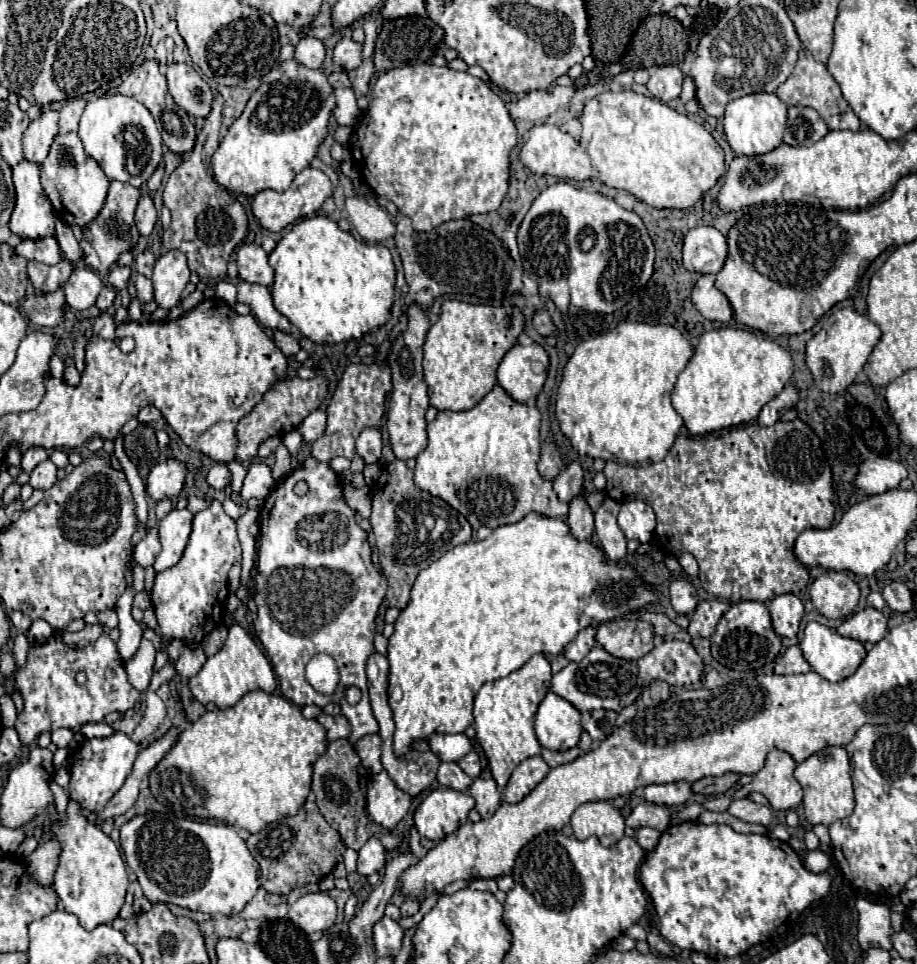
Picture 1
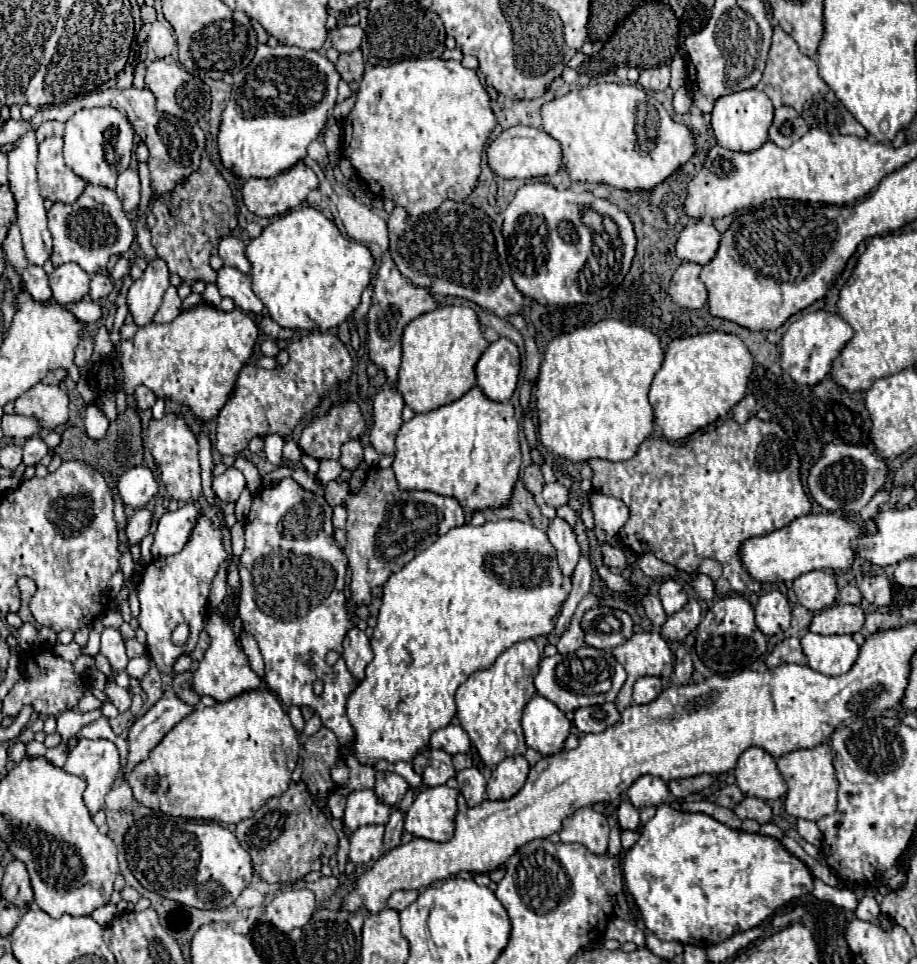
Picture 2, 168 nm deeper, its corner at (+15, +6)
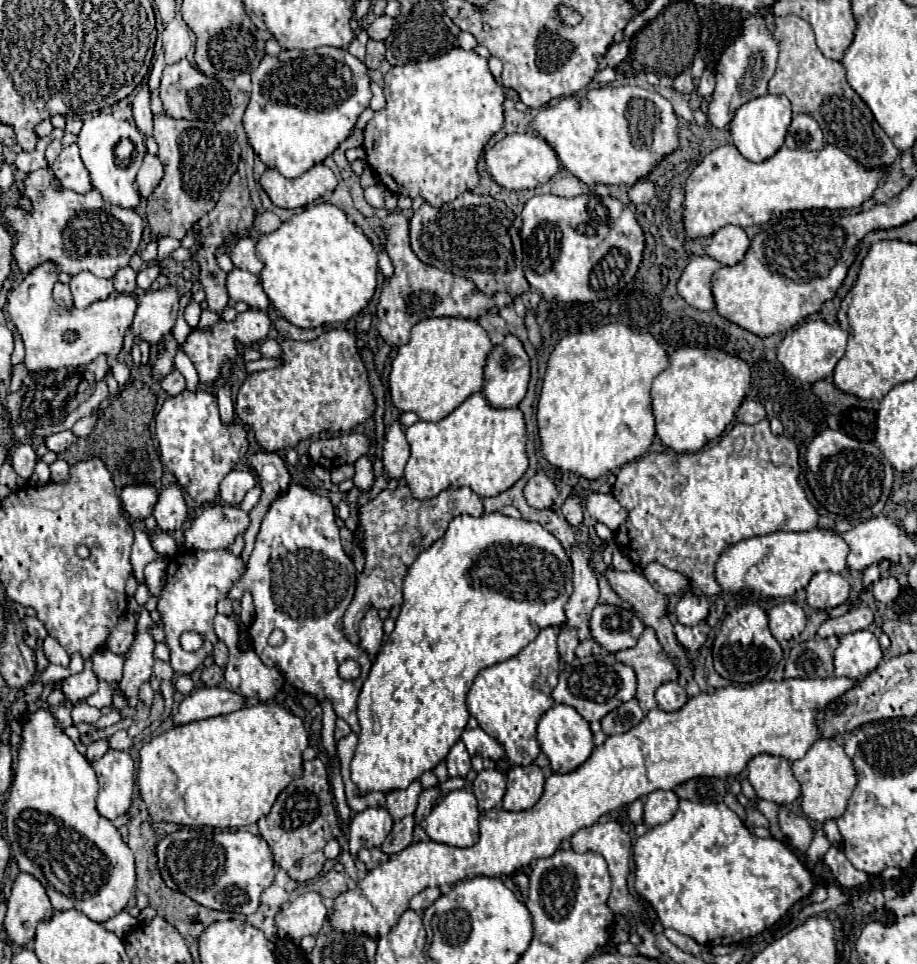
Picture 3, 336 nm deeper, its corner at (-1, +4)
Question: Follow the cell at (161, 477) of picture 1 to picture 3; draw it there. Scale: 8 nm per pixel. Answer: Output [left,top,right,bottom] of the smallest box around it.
[120,484,158,520]

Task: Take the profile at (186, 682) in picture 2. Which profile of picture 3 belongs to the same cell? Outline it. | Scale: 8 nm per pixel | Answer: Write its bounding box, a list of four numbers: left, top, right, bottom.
[200,664,222,688]

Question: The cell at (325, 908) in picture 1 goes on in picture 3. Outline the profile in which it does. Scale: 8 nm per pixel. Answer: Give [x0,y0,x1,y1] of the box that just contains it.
[276,888,328,942]

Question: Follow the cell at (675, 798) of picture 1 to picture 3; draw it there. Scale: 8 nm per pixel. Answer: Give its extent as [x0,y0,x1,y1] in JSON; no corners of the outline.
[644,790,678,826]

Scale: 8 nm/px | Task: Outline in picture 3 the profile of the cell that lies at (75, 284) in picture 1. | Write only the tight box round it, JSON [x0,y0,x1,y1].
[70,272,114,308]

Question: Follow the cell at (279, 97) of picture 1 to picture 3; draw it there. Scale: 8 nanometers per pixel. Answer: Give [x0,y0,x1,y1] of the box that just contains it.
[244,48,370,178]

